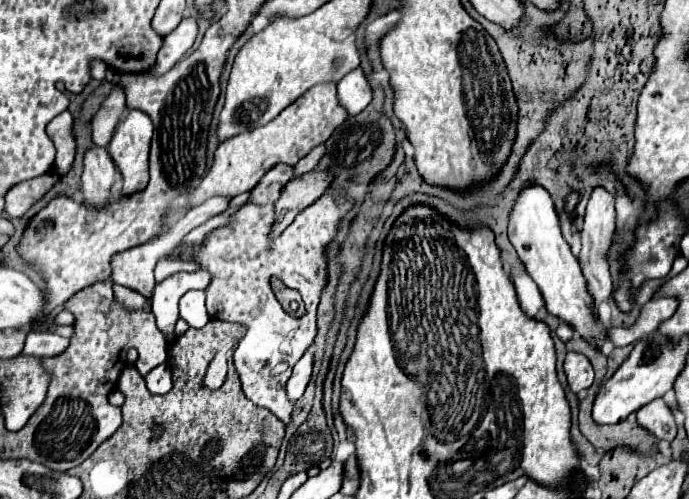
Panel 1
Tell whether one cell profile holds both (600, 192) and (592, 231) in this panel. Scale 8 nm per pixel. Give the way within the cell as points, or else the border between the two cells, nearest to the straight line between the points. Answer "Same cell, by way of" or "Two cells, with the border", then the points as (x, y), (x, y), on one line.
Same cell, by way of (595, 212)

